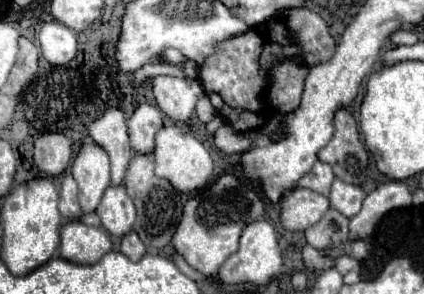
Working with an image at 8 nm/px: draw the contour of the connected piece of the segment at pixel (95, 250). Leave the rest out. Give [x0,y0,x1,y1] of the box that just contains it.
[60,221,114,263]

